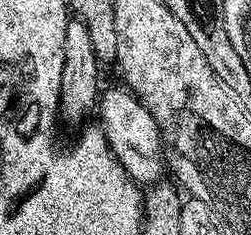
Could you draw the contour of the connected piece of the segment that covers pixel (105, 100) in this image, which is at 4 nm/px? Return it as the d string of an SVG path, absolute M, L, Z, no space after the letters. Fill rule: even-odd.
M129 89L106 90L100 94L96 114L102 117L104 141L109 144L111 152L120 160L130 177L139 184L153 184L163 177L164 143L162 133L148 108L130 92Z

